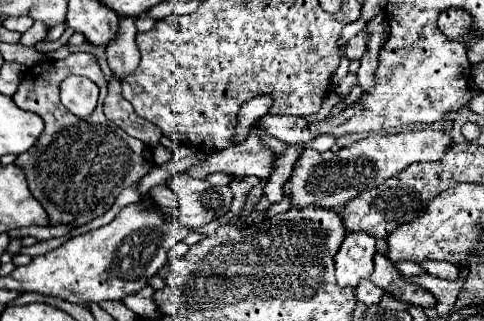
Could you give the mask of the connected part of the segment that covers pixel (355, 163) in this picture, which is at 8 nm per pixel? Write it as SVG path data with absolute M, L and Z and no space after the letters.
M421 129L421 131L407 131L407 133L397 133L397 135L369 135L357 143L353 143L351 147L339 149L337 153L333 151L303 151L301 159L295 163L295 169L291 173L291 179L285 183L285 191L291 193L291 203L293 205L317 205L317 207L325 207L325 209L335 209L339 211L341 205L345 205L349 199L357 197L361 191L371 189L381 185L385 179L395 177L397 173L401 173L405 167L413 165L413 163L421 163L421 161L439 161L441 155L453 145L453 139L443 133L443 131L433 131L433 129Z

